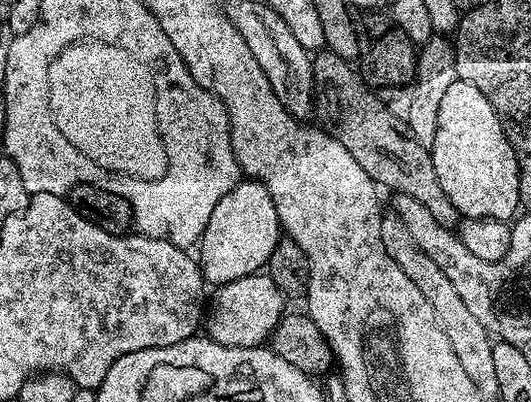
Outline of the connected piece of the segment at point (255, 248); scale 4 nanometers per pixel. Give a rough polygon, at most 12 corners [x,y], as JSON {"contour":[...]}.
{"contour":[[242,179],[211,211],[201,273],[264,270],[283,230],[267,187]]}

